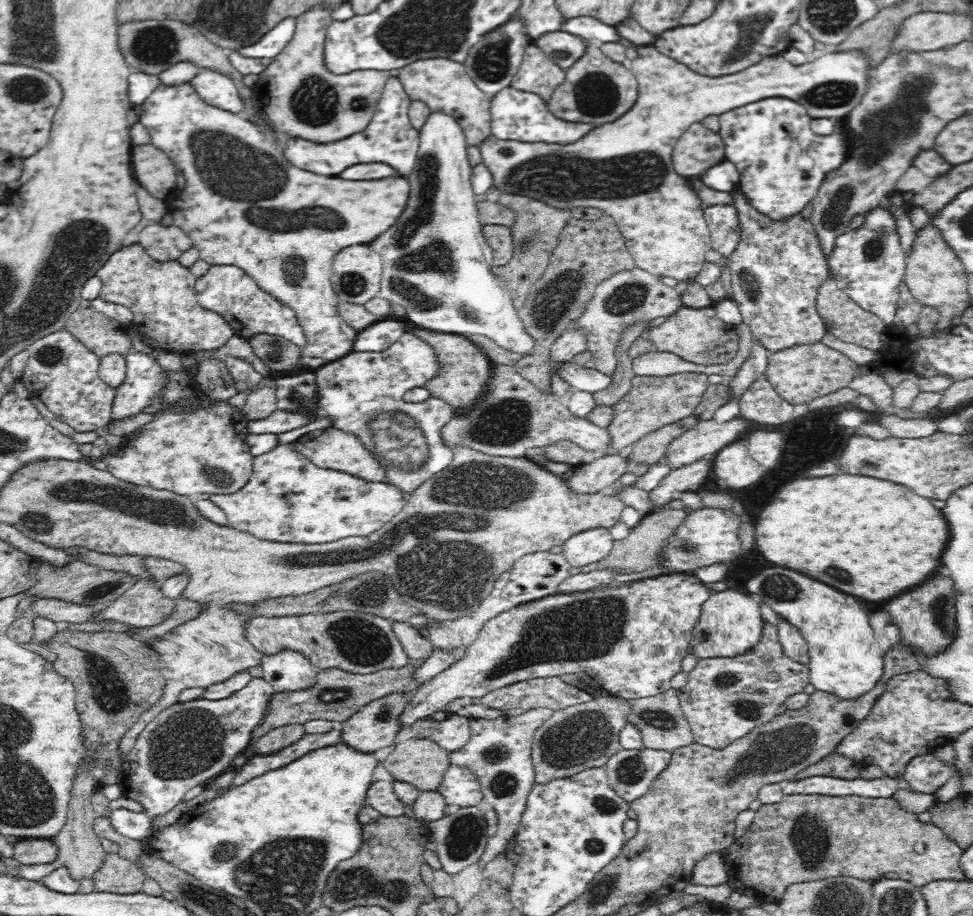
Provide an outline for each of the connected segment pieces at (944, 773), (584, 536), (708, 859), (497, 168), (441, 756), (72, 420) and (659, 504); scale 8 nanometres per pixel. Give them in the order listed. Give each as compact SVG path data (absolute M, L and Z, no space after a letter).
M933 753L916 756L905 768L903 776L916 792L934 794L952 777L953 769Z
M591 528L571 536L562 547L564 558L572 568L596 564L606 558L614 546L614 537L607 528Z
M710 852L696 862L692 868L690 884L696 886L716 886L728 882L728 866L722 853Z
M652 44L635 45L635 48L638 56L627 66L638 81L638 96L634 106L618 120L595 126L586 136L574 141L574 144L502 140L490 135L477 147L480 149L482 162L492 174L492 186L501 193L530 197L556 209L602 209L620 227L619 233L623 235L624 245L632 255L636 267L656 277L691 282L702 271L707 262L706 253L712 247L702 202L698 200L694 189L690 188L688 178L682 178L672 170L672 150L686 129L691 124L700 123L706 116L719 116L770 97L786 97L798 101L811 118L844 119L850 110L854 110L862 102L873 66L861 49L835 52L828 48L813 63L793 65L782 54L778 54L734 74L709 77L702 76L681 61L666 56Z
M410 738L397 741L384 767L394 780L406 781L418 790L435 790L443 772L451 765L449 754L429 739Z
M58 330L36 340L27 350L29 358L20 380L50 412L78 432L95 432L111 422L115 388L99 377L100 357L70 332Z
M706 455L692 464L671 470L662 483L650 492L651 512L657 513L665 508L666 504L681 492L696 492L708 480L713 461L714 455Z

